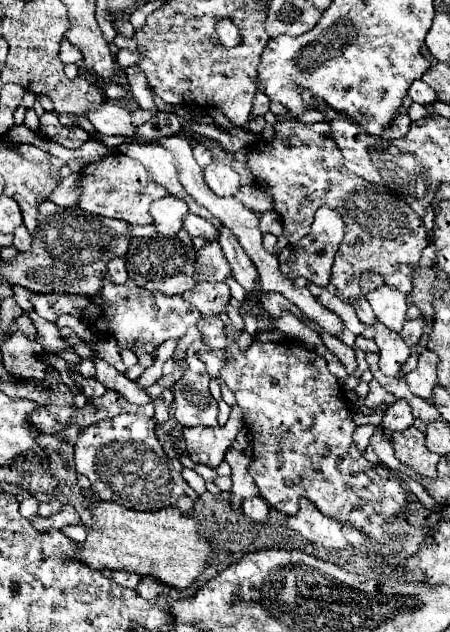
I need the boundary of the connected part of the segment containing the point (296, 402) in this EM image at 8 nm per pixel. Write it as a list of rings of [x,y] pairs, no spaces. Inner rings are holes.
[[[205,318],[201,340],[209,348],[225,350],[221,380],[229,390],[235,392],[237,404],[243,412],[243,422],[249,430],[253,446],[249,474],[269,506],[293,516],[293,512],[297,512],[299,508],[299,498],[305,496],[313,500],[313,504],[317,504],[321,512],[333,516],[337,522],[347,522],[353,528],[369,534],[371,538],[385,542],[385,526],[405,510],[407,492],[403,488],[403,482],[389,474],[389,468],[385,468],[383,464],[371,464],[363,454],[359,454],[353,442],[353,432],[357,428],[351,418],[353,412],[345,404],[345,392],[341,390],[337,378],[329,372],[325,358],[293,342],[255,342],[251,344],[251,348],[241,352],[219,318]]]

